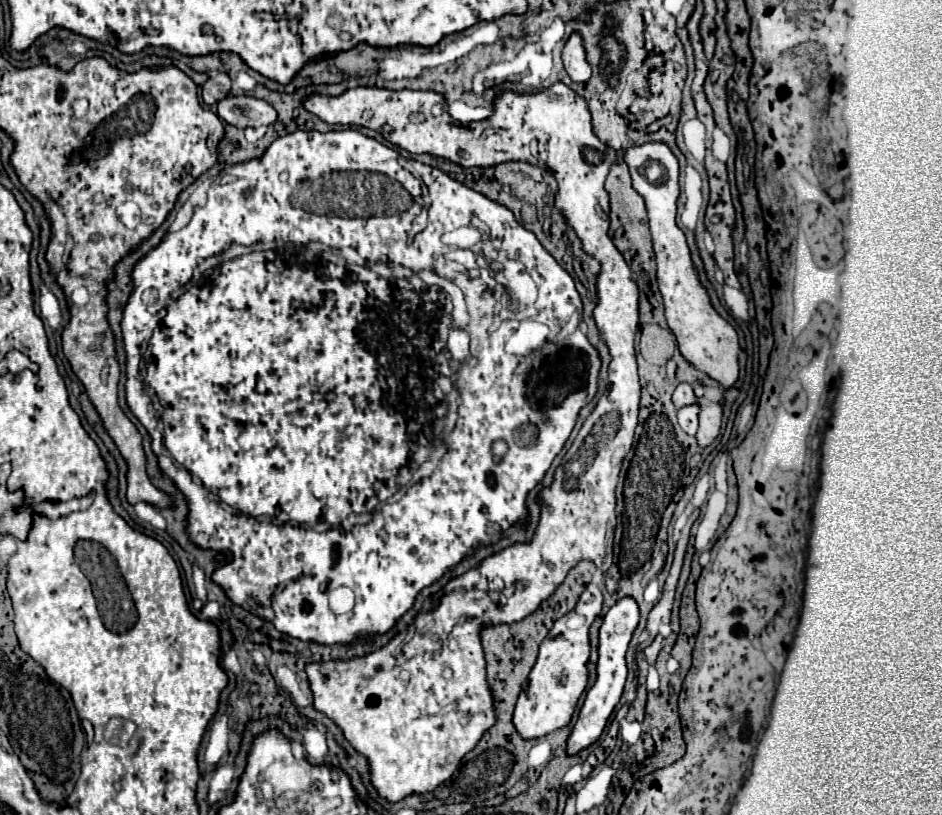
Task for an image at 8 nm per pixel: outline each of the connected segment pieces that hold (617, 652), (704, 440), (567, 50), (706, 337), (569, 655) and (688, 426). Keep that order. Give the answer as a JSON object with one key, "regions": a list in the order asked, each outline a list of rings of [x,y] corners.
{"regions":[[[[624,597],[620,599],[604,617],[604,623],[600,627],[600,645],[598,645],[598,667],[596,667],[596,673],[598,673],[598,679],[596,683],[592,685],[592,689],[586,693],[586,699],[584,699],[584,705],[580,709],[580,715],[578,715],[578,721],[574,725],[574,731],[568,739],[568,753],[574,755],[578,751],[582,751],[584,747],[592,745],[604,731],[614,707],[618,705],[620,697],[622,697],[622,689],[624,689],[624,683],[626,683],[626,661],[624,661],[624,655],[626,655],[626,649],[628,649],[628,643],[632,639],[632,633],[638,625],[638,605],[634,603],[634,599],[630,597]]],[[[700,403],[700,405],[702,405],[700,429],[696,433],[696,439],[700,447],[708,447],[720,435],[724,405],[722,403]]],[[[572,35],[572,37],[568,39],[568,43],[564,45],[562,61],[564,61],[564,67],[566,67],[568,75],[572,77],[572,81],[584,83],[584,81],[590,79],[592,69],[590,69],[590,65],[586,63],[584,49],[582,49],[582,39],[580,39],[578,35]]],[[[642,143],[638,147],[626,149],[624,159],[628,161],[632,173],[632,187],[646,201],[650,231],[654,237],[654,253],[658,263],[658,285],[666,307],[668,327],[676,335],[684,359],[708,377],[718,379],[722,383],[722,389],[728,391],[738,381],[740,371],[738,335],[734,327],[728,321],[724,321],[712,307],[710,297],[694,269],[686,235],[676,225],[676,203],[680,197],[678,157],[670,151],[670,147],[666,147],[666,143]]],[[[590,583],[586,587],[586,597],[580,597],[578,605],[560,621],[556,621],[556,625],[540,645],[540,653],[532,673],[528,676],[526,691],[521,691],[518,695],[518,703],[514,707],[512,723],[516,731],[522,735],[522,739],[538,739],[570,723],[578,699],[588,685],[588,669],[586,669],[586,661],[590,657],[588,629],[600,611],[602,611],[602,591],[596,583]]],[[[692,403],[692,405],[678,409],[678,423],[688,435],[694,435],[698,429],[698,411],[700,411],[698,403]]]]}

